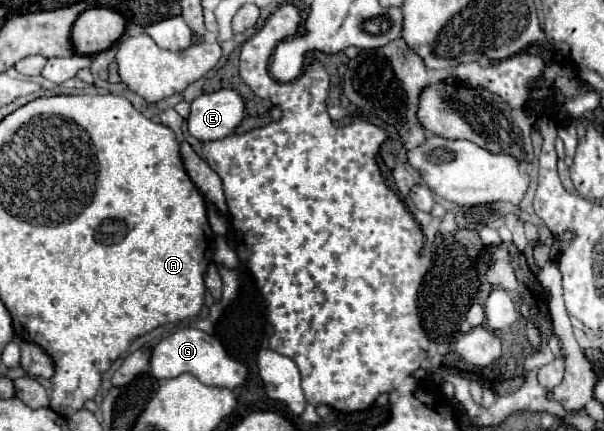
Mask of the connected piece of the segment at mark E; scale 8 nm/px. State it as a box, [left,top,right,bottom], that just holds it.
[188,89,244,141]

